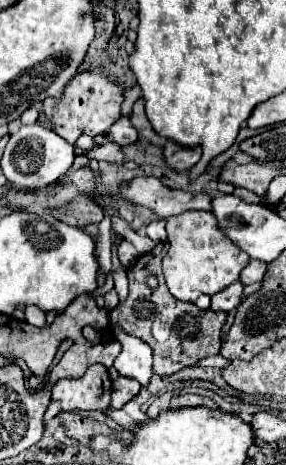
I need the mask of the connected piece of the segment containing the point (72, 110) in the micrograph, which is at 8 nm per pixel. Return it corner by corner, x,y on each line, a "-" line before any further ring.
102,68
94,70
94,74
76,74
64,88
64,94
60,98
46,98
42,102
44,114
54,124
56,134
60,134
68,144
74,144
78,136
98,136
114,124
114,120
120,118
120,104
124,100
124,94
118,84
108,82

